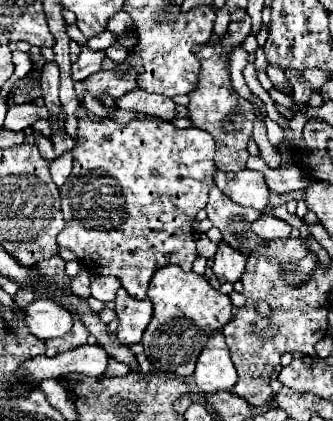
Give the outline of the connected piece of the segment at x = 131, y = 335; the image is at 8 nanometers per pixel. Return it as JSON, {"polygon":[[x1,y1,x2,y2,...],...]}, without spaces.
{"polygon":[[120,287,116,293,116,315,120,317,120,325,116,329,118,341,122,345,140,343,152,317,152,303,150,299,134,299]]}

